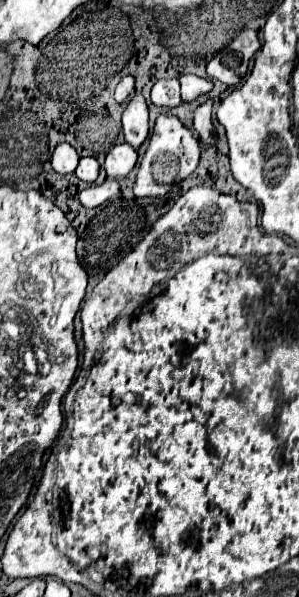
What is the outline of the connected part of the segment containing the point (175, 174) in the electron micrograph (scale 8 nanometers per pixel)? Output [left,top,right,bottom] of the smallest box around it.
[134,115,200,197]

